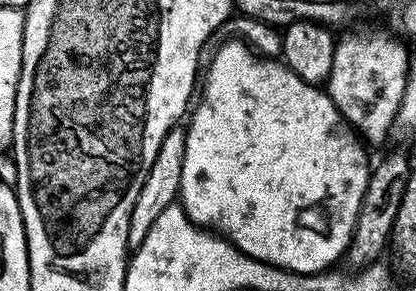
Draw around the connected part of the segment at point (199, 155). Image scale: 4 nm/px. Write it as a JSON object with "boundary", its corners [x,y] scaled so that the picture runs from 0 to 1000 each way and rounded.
{"boundary":[[[555,134],[543,155],[512,172],[514,199],[505,210],[505,241],[493,241],[495,296],[483,296],[486,351],[464,364],[454,392],[447,447],[447,515],[442,519],[442,574],[433,601],[433,715],[466,756],[469,773],[522,794],[570,856],[587,863],[606,890],[625,890],[635,904],[663,914],[666,924],[697,924],[707,938],[762,938],[791,928],[810,883],[820,887],[841,845],[851,804],[851,770],[861,759],[865,698],[875,684],[880,632],[889,612],[894,553],[880,543],[882,502],[868,471],[841,440],[822,405],[822,385],[803,364],[793,323],[781,302],[743,292],[721,271],[675,206],[637,210],[608,182],[603,158],[579,134]]]}

